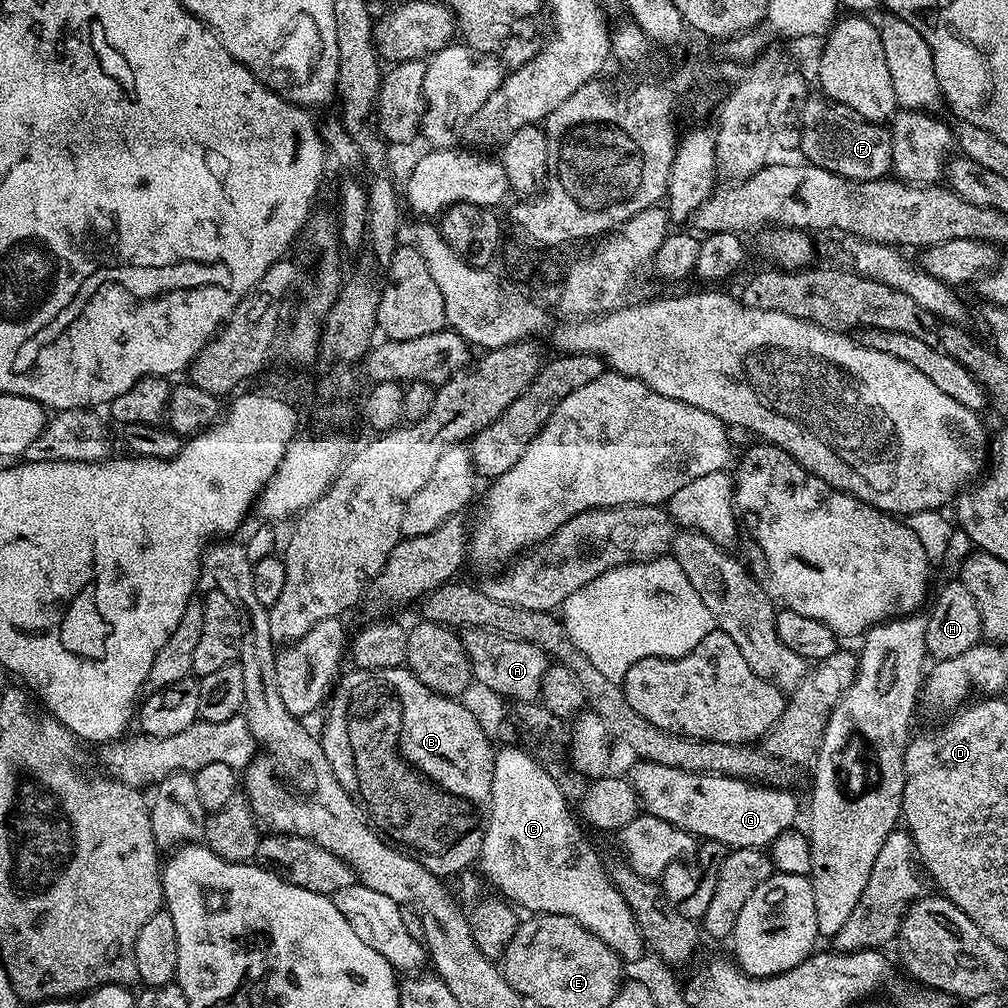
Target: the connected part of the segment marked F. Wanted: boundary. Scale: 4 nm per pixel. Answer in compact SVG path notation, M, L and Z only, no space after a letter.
M810 94L800 111L800 143L798 151L809 164L837 172L850 181L882 180L892 172L892 133L884 124L872 124L857 118L850 109L836 104L823 94Z

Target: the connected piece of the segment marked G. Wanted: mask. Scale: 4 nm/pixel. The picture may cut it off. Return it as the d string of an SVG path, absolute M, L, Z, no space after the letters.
M649 760L633 765L630 779L647 815L670 822L697 838L723 844L725 849L767 849L795 825L796 796L788 788L714 776L711 772L687 772Z

